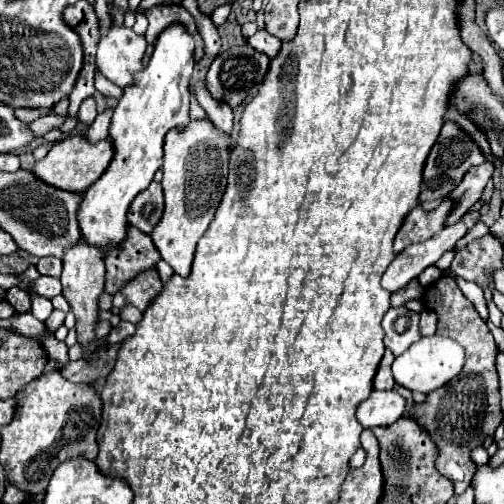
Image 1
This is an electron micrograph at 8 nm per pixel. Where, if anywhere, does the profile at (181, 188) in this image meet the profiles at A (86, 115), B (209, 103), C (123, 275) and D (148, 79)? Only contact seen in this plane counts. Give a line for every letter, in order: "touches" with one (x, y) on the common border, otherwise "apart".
A: apart
B: touches (217, 127)
C: touches (155, 246)
D: touches (164, 139)

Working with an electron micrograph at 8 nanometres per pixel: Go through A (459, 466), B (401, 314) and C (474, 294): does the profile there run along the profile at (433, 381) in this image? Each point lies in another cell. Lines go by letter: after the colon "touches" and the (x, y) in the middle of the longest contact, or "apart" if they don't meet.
A: touches (463, 364)
B: touches (408, 347)
C: apart

